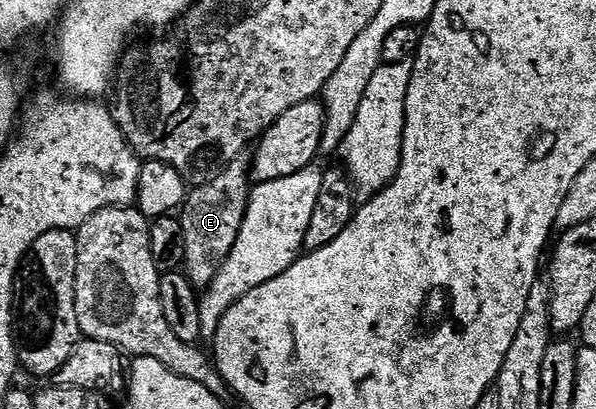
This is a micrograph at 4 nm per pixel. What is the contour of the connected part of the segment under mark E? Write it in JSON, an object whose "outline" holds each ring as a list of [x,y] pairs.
{"outline":[[[248,160],[231,162],[222,173],[202,180],[198,189],[188,190],[185,204],[179,216],[183,223],[183,235],[187,239],[187,255],[184,268],[198,290],[204,291],[217,278],[221,265],[231,255],[239,231],[243,227],[245,212],[251,194],[251,165]]]}

